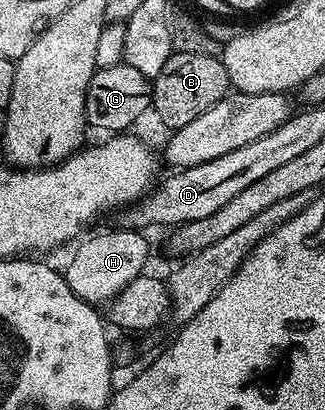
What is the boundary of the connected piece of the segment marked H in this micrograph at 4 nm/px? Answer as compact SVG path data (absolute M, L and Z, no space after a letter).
M116 226L114 230L99 231L91 236L88 234L78 244L80 247L72 253L71 260L68 261L67 267L65 266L65 278L69 289L73 289L73 293L77 293L77 297L86 303L106 304L113 297L117 297L117 293L121 293L121 289L125 289L129 281L148 270L147 258L151 255L151 247L143 236L146 234L134 227Z

